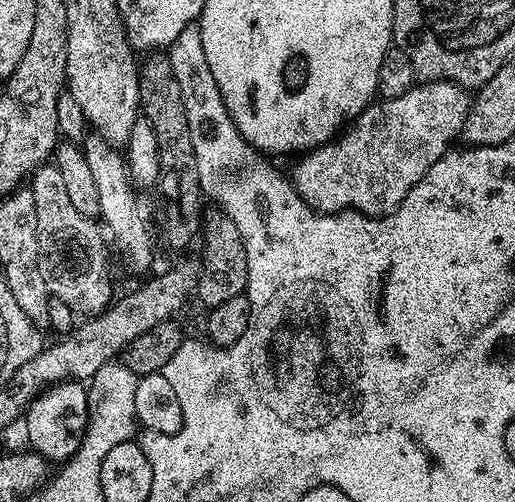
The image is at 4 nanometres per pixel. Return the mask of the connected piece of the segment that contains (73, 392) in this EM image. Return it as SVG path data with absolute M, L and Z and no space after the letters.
M80 381L54 383L45 387L22 416L22 424L28 430L31 450L49 461L67 461L76 454L83 444L83 437L88 427L89 402L88 387Z

